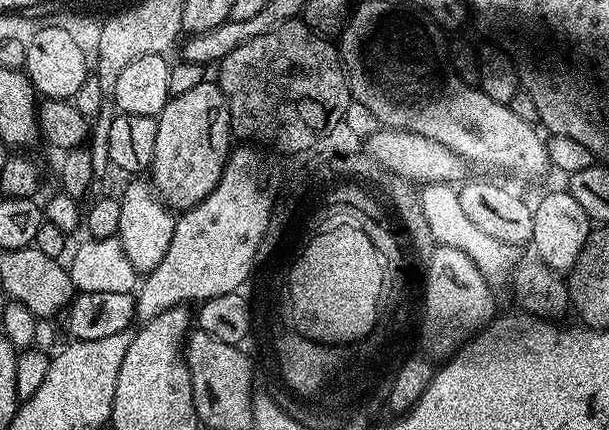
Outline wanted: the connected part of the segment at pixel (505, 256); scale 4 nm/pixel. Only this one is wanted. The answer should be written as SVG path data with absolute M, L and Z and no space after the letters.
M433 182L425 185L419 191L422 212L425 213L426 222L432 233L433 243L449 246L450 248L458 248L458 252L466 252L466 256L470 256L470 260L474 260L476 267L486 276L500 274L509 265L508 270L513 265L513 247L507 246L502 240L494 240L494 236L488 235L487 232L482 232L482 228L478 228L478 224L473 224L463 214L462 204L458 204L456 191L457 187L455 185L442 182Z

